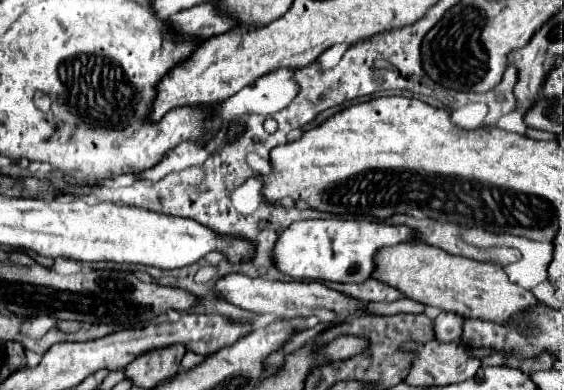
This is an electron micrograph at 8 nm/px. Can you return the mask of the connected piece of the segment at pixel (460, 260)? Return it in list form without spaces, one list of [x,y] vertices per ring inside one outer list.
[[[399,244],[385,248],[377,254],[377,270],[373,278],[387,282],[401,290],[407,298],[413,298],[417,302],[423,302],[427,306],[435,306],[447,312],[455,312],[463,318],[489,318],[489,322],[505,322],[505,318],[513,318],[513,314],[521,314],[521,310],[529,310],[533,302],[539,302],[529,290],[521,288],[519,284],[509,282],[505,270],[497,264],[489,262],[475,262],[463,256],[447,254],[445,250],[437,250],[429,244]]]

